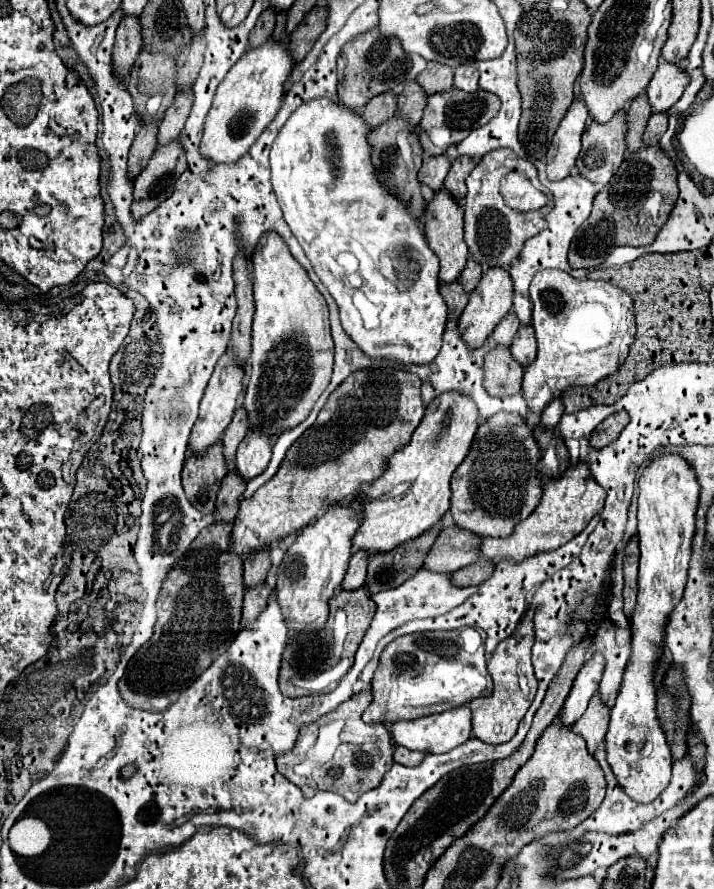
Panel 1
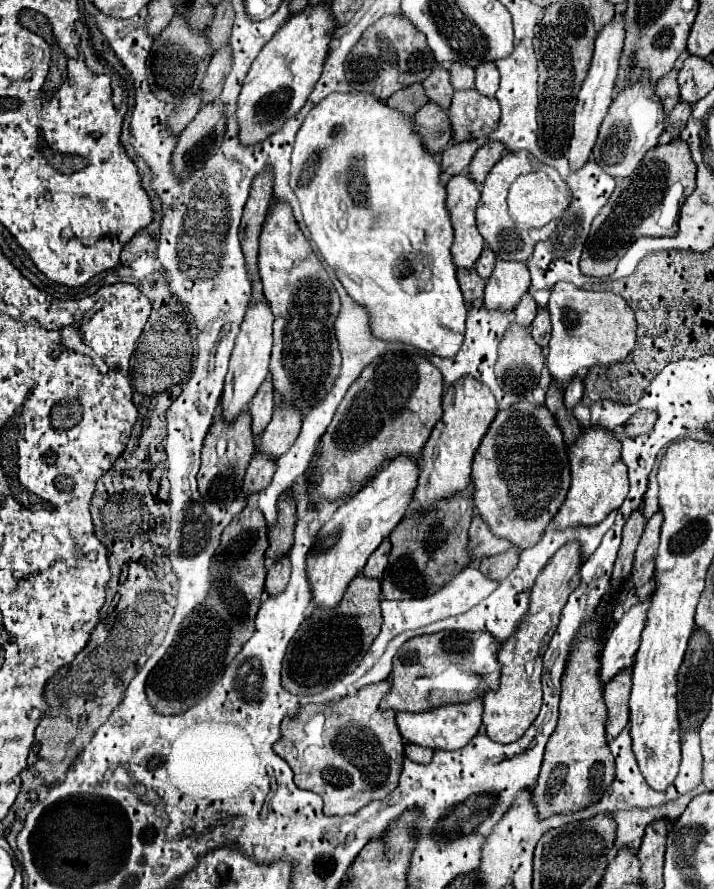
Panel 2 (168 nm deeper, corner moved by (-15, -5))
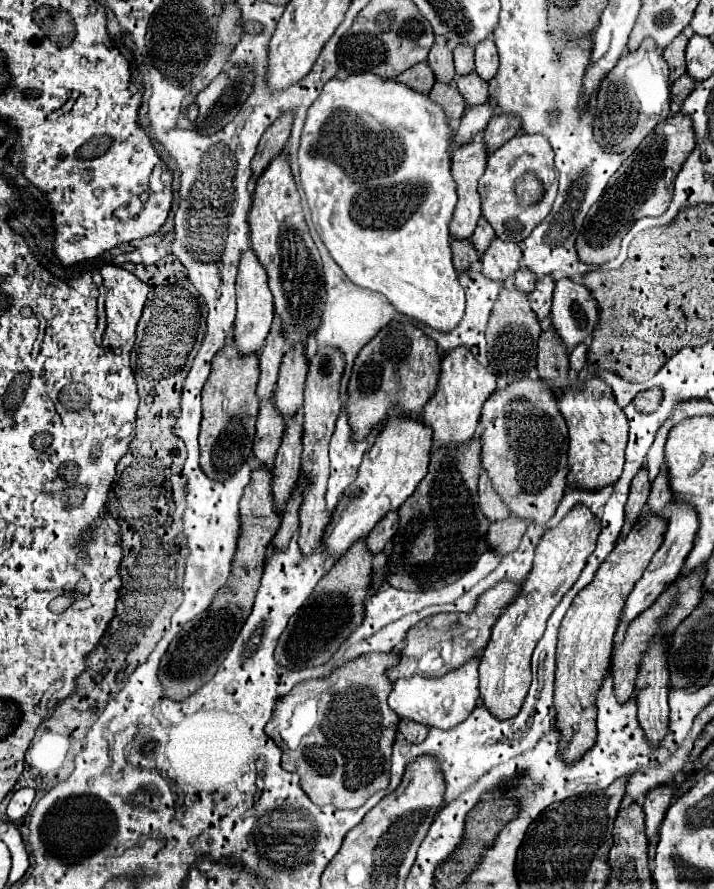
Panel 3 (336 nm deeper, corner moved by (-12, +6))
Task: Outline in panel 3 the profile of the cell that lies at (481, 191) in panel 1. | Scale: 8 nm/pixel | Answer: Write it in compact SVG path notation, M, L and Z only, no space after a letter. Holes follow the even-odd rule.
M523 133L515 135L503 147L499 147L493 155L489 155L487 169L485 169L483 177L479 179L481 213L491 223L491 227L495 229L495 235L499 239L521 243L551 211L553 199L557 195L557 167L553 163L553 157L555 157L555 153L553 153L547 137L523 135ZM525 173L535 173L539 179L545 179L545 183L551 185L551 189L545 191L545 197L539 201L539 205L529 205L529 207L519 205L519 199L515 195L515 183Z

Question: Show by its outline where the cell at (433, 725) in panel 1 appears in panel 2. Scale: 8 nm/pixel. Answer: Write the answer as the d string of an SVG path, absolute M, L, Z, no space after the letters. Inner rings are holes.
M476 698L468 704L450 704L450 706L434 708L430 712L422 712L422 714L398 712L396 722L406 742L432 748L432 750L458 750L458 748L464 748L482 728L482 700Z

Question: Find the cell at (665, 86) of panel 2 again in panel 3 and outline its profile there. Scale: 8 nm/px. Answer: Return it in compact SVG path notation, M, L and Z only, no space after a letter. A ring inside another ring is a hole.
M679 33L669 47L665 47L663 51L663 57L667 59L669 63L669 69L671 69L671 81L675 81L677 77L681 77L685 71L687 71L687 65L685 65L685 47L687 47L687 37L685 33Z

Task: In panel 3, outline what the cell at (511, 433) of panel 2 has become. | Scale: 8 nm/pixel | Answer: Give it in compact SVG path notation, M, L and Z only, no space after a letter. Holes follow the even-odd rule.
M521 379L505 385L503 389L497 389L483 405L479 435L483 439L481 449L483 469L489 473L495 491L507 503L509 511L521 519L545 525L553 517L561 497L565 495L569 473L567 425L559 413L555 391L541 379Z

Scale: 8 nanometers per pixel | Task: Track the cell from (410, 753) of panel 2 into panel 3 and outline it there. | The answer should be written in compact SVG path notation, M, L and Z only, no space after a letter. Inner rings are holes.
M401 719L399 721L399 731L403 733L403 737L411 743L421 743L425 737L427 737L427 727L421 725L421 723L415 723L415 721L405 721Z

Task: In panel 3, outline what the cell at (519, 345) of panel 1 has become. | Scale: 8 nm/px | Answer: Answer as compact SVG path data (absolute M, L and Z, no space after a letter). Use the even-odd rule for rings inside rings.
M543 277L537 281L535 289L529 293L529 301L531 301L531 309L537 313L539 319L549 317L551 313L551 295L555 289L555 279L553 277Z

